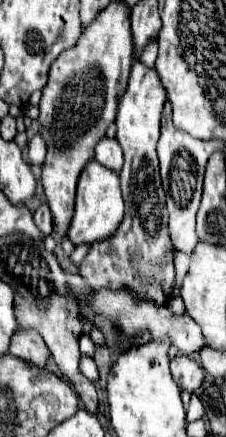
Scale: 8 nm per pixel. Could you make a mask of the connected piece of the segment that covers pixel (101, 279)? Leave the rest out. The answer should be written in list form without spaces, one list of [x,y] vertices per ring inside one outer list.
[[[134,59],[126,89],[118,97],[118,113],[114,121],[116,141],[124,151],[124,167],[120,171],[120,187],[126,203],[124,219],[110,239],[92,245],[90,253],[78,267],[90,289],[120,289],[126,285],[132,291],[154,299],[158,305],[168,303],[170,287],[174,283],[174,245],[166,223],[166,193],[160,183],[156,153],[164,103],[166,89],[158,79],[158,71],[154,67],[144,67],[140,59]]]

